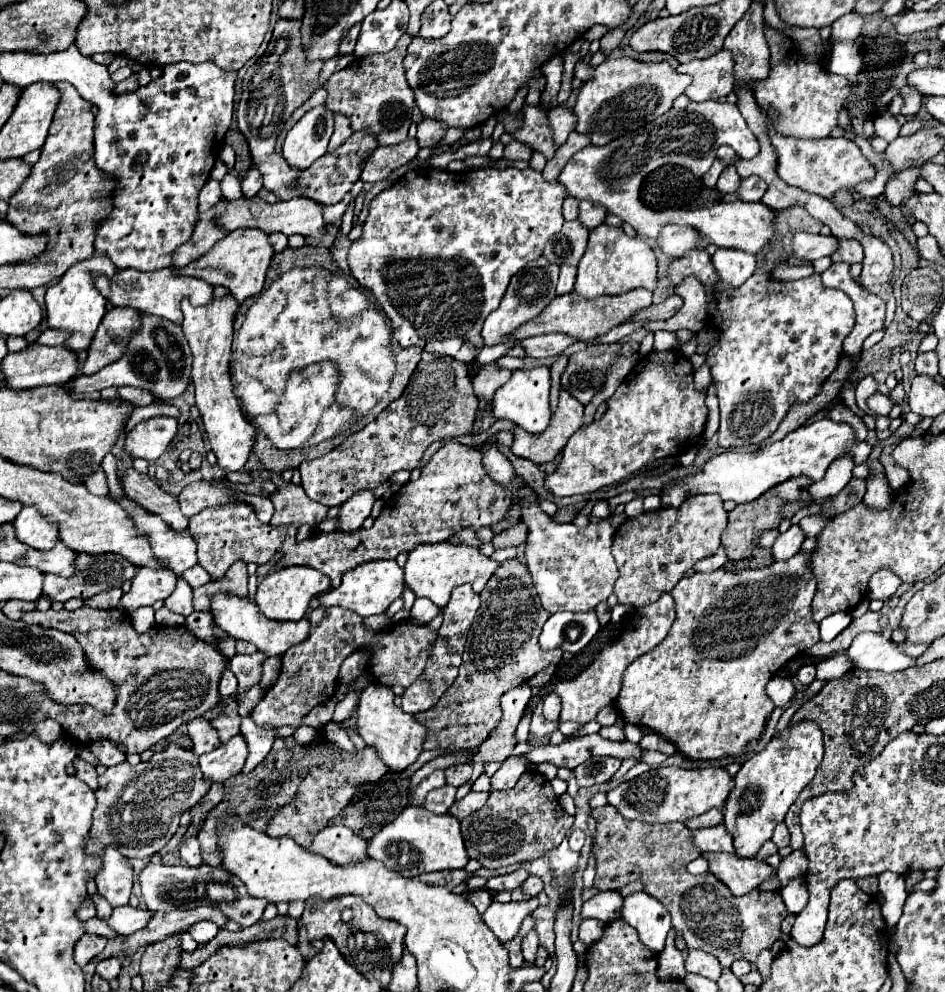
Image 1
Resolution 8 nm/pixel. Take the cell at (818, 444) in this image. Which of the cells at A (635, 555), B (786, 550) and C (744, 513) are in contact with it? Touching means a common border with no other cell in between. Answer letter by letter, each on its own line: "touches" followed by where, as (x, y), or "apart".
A: touches (694, 495)
B: apart
C: touches (775, 486)

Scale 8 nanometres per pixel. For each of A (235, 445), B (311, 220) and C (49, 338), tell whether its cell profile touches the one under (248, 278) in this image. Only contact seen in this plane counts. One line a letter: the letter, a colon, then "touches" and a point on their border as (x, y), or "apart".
A: touches (234, 297)
B: touches (249, 228)
C: apart

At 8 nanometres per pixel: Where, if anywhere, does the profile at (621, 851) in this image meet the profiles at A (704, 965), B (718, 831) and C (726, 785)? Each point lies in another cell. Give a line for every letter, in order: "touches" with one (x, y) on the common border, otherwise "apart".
A: touches (708, 953)
B: touches (694, 844)
C: touches (642, 821)

